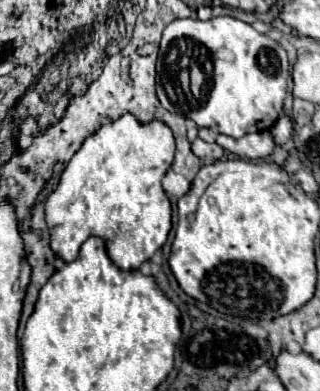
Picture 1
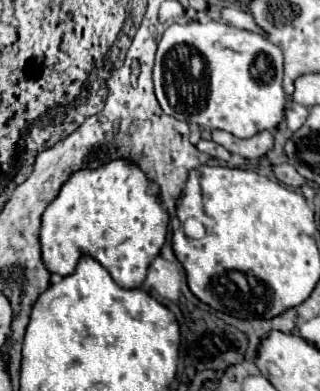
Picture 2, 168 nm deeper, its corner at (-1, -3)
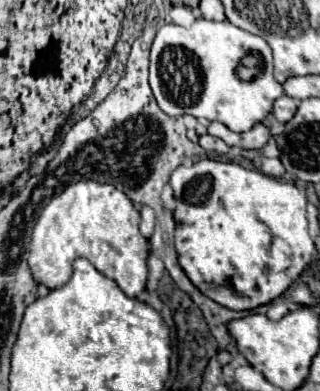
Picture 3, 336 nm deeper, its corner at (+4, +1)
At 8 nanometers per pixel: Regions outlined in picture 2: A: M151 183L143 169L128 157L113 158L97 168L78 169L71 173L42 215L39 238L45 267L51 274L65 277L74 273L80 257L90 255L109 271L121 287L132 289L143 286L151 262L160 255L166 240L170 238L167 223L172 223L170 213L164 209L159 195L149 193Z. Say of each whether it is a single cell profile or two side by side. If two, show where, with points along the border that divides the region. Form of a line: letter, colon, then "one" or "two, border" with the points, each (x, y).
A: one

